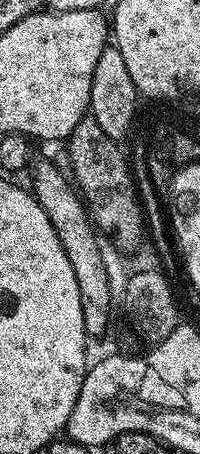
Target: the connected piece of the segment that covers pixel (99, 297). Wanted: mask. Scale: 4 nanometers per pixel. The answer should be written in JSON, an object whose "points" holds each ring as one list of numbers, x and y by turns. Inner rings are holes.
{"points":[[39,160,35,161,31,169,33,172,30,191,42,206,42,210,46,210,46,218,50,218,50,226,54,226,54,234,58,234,58,242,62,242,62,250,66,250,66,258,70,258,74,278,78,278,78,298,82,298,84,335,88,338,100,336,108,328,108,307,114,300,110,282,106,278,106,262,102,262,101,237,73,181,67,175,64,177,50,161]]}

